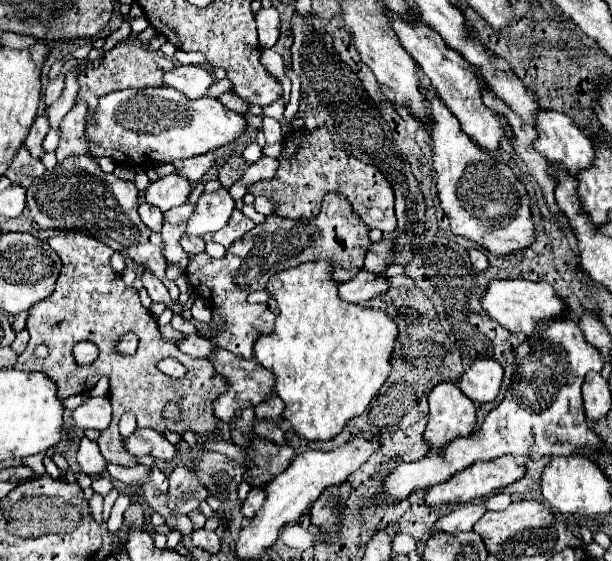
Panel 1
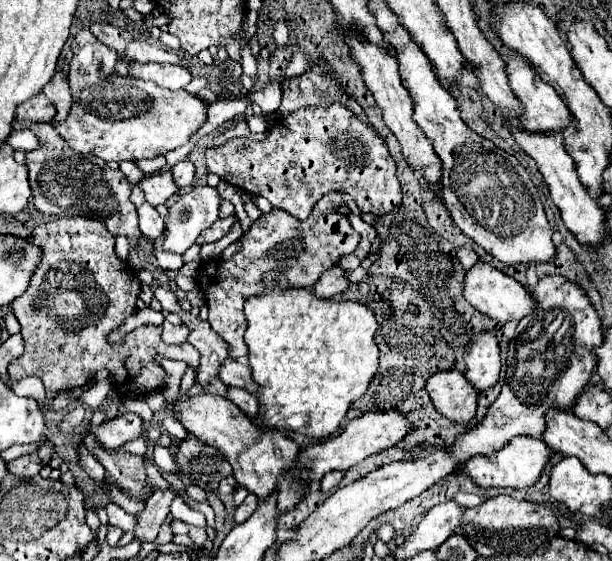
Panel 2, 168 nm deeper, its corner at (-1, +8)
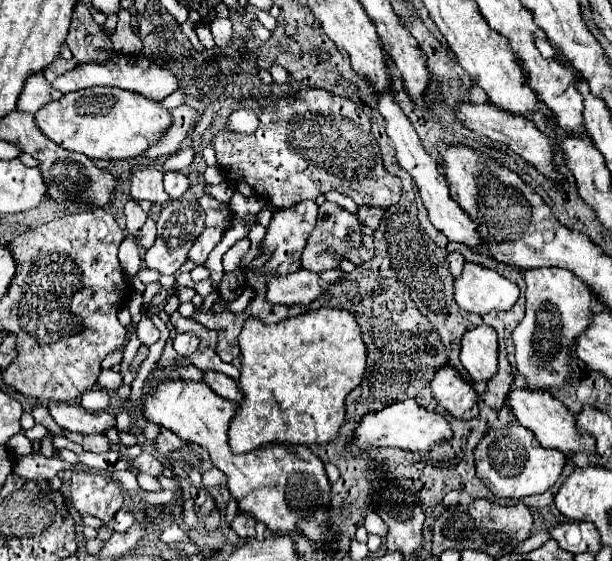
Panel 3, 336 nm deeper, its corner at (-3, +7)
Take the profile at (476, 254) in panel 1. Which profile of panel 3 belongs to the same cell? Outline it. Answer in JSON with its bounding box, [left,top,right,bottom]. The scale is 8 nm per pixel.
[448,253,466,277]

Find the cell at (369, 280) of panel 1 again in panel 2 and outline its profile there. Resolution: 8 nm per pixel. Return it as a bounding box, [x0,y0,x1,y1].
[310,266,348,298]

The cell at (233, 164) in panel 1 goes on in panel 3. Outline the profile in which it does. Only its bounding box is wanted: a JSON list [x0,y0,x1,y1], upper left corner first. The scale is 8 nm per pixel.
[212,89,402,209]

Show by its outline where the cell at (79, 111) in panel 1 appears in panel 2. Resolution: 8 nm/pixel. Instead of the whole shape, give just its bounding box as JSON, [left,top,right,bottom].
[68,28,118,100]

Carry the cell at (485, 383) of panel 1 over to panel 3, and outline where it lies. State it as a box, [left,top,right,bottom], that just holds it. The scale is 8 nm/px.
[460,325,498,383]

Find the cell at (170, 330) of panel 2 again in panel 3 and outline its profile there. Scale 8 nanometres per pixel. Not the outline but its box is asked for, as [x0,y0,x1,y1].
[138,317,160,345]

